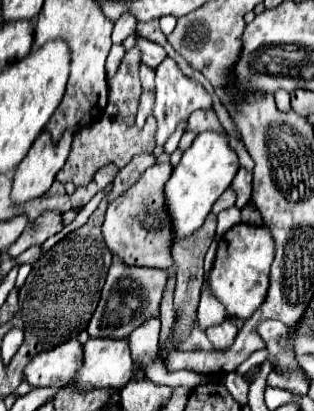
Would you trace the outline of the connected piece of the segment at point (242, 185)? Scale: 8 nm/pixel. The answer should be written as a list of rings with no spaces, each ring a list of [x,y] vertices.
[[[240,167],[236,179],[232,181],[232,189],[234,189],[236,195],[238,195],[236,207],[238,207],[238,209],[246,207],[246,203],[252,199],[252,173]]]

